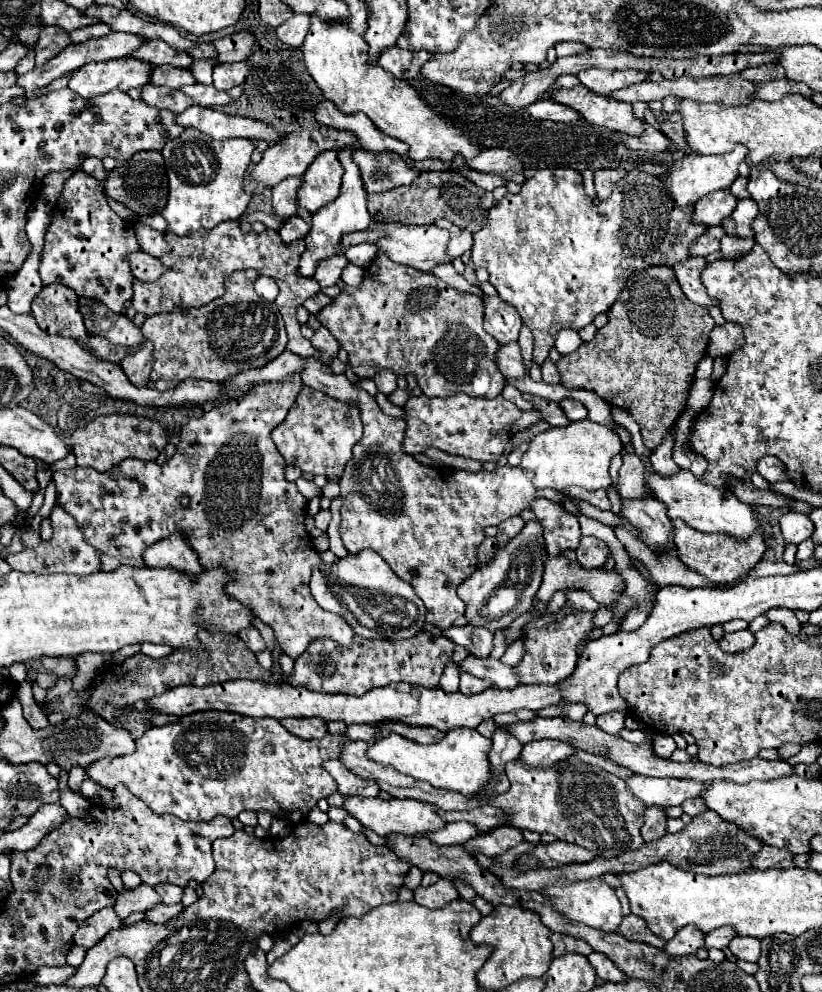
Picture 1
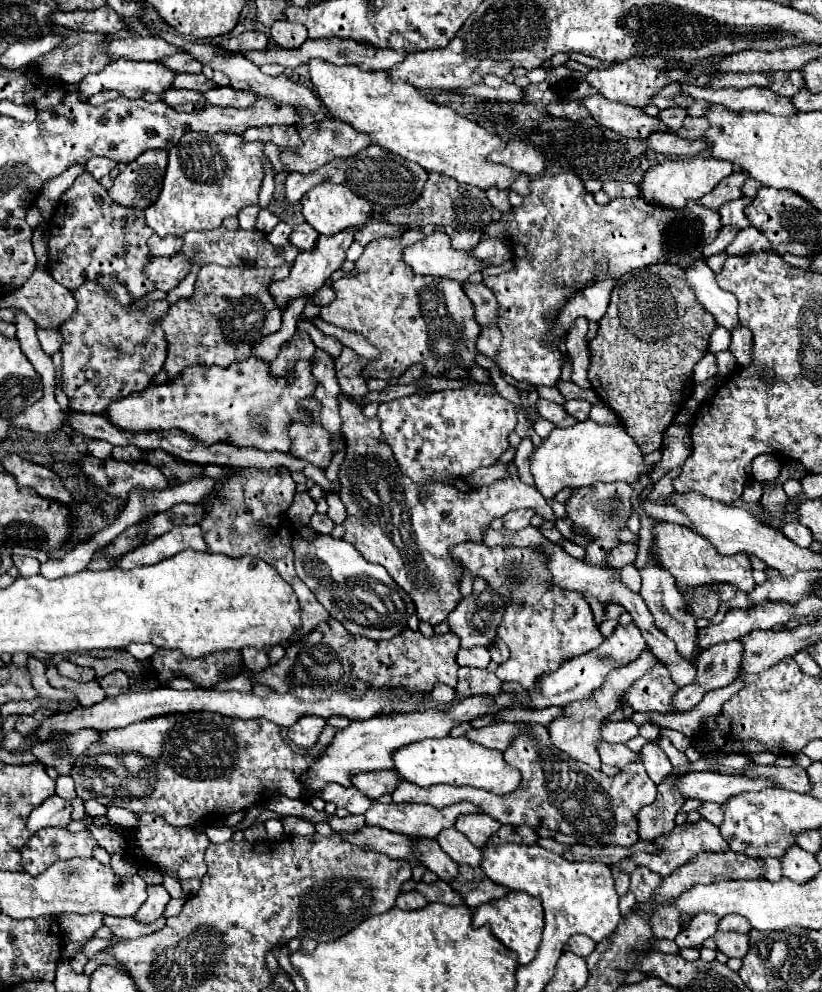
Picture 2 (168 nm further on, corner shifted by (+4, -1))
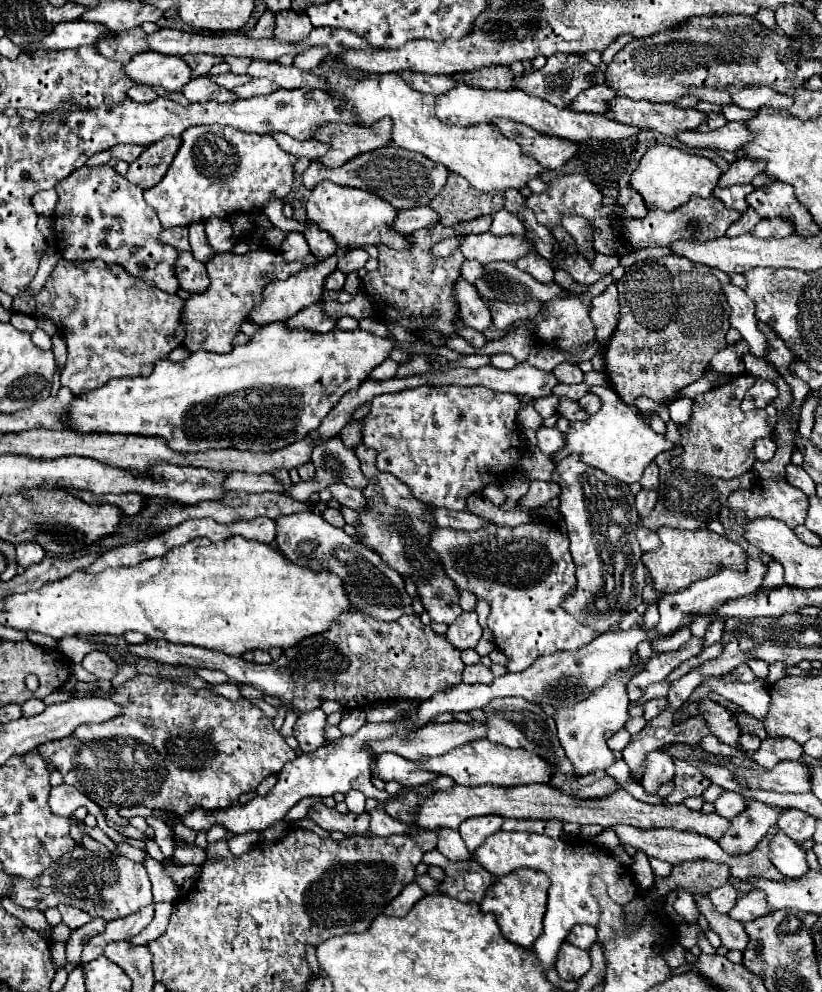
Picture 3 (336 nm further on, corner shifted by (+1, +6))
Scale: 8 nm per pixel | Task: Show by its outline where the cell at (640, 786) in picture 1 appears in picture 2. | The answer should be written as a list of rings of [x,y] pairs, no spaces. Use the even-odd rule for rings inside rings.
[[[691,772],[681,776],[677,788],[685,798],[725,804],[731,796],[759,792],[763,788],[777,788],[777,784],[771,784],[769,780],[747,780],[747,776],[739,776],[737,772]]]

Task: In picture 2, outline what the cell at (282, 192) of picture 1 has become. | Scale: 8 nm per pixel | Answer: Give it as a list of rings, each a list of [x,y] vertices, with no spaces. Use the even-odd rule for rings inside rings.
[[[373,144],[373,146],[363,148],[361,152],[357,152],[351,158],[331,160],[329,164],[325,164],[323,168],[311,172],[311,174],[291,172],[285,182],[285,196],[287,196],[287,202],[297,204],[307,190],[311,190],[313,186],[327,180],[333,184],[347,186],[351,192],[355,192],[357,196],[361,196],[369,202],[377,202],[377,204],[383,204],[385,208],[393,208],[393,206],[413,204],[419,198],[419,192],[423,192],[423,184],[425,184],[427,176],[429,174],[419,164],[403,160],[401,156],[395,156],[395,154],[387,152],[385,148]]]

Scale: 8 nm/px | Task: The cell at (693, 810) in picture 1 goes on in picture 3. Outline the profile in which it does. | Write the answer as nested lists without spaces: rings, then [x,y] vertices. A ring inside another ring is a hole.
[[[724,791],[716,801],[714,801],[716,813],[724,819],[732,819],[734,815],[738,815],[742,811],[742,807],[746,807],[746,801],[740,793],[732,793],[732,791]]]

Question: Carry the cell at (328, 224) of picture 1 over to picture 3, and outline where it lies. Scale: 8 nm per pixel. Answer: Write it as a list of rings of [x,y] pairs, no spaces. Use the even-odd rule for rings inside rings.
[[[338,247],[338,253],[320,259],[314,265],[308,265],[306,269],[300,269],[298,273],[290,275],[286,281],[272,281],[270,285],[266,285],[264,289],[264,303],[258,305],[258,309],[254,309],[254,313],[250,313],[250,321],[258,323],[258,325],[266,325],[266,323],[274,323],[274,321],[286,321],[290,315],[298,313],[300,309],[316,303],[322,299],[324,293],[324,279],[336,269],[336,263],[342,255],[348,253],[348,247]]]

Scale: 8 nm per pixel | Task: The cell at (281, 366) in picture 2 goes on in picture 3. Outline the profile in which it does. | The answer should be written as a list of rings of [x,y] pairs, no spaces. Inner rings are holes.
[[[314,303],[302,311],[298,311],[294,317],[286,321],[288,329],[300,329],[300,331],[310,331],[310,333],[328,333],[334,329],[334,319],[326,317],[322,313],[320,303]]]

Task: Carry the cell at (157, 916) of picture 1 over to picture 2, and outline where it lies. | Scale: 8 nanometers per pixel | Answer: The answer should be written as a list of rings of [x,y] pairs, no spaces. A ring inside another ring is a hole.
[[[105,916],[103,924],[119,938],[139,938],[139,936],[147,936],[153,934],[157,930],[161,930],[165,926],[165,918],[161,916],[157,922],[153,924],[139,924],[133,918],[115,918],[115,916]]]

